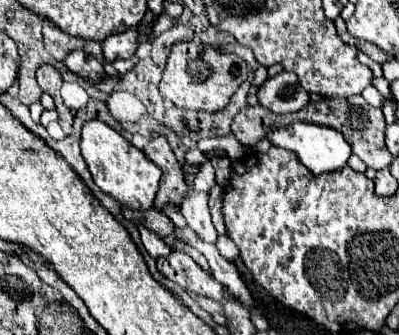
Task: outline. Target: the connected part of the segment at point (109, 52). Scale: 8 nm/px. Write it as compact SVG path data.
M133 28L107 36L107 40L101 42L103 58L105 62L115 62L119 58L131 58L137 50L137 32Z

